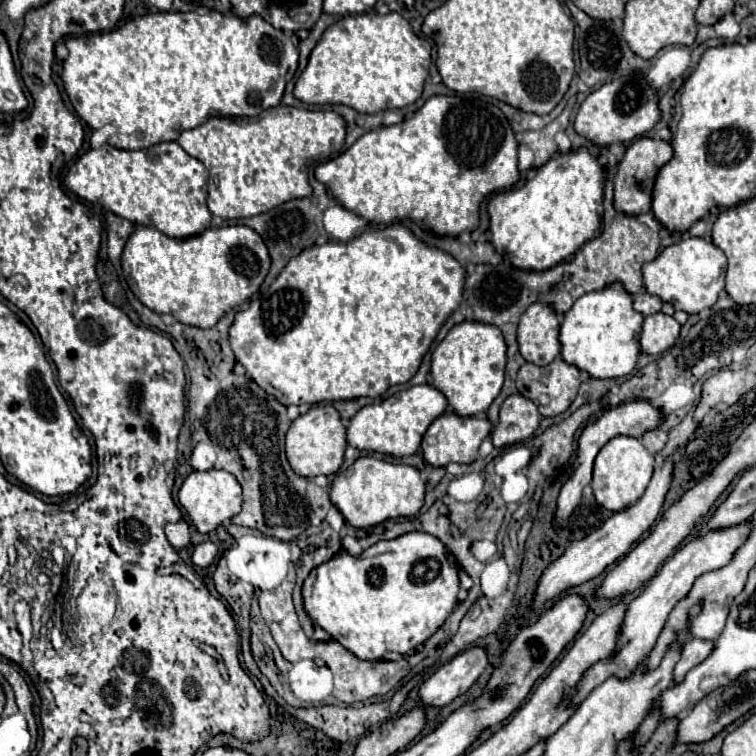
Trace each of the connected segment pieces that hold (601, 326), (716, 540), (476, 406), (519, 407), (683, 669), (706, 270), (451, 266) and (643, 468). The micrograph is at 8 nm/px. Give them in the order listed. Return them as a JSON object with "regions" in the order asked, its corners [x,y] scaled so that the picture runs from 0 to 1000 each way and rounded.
{"regions":[[[[812,376],[794,386],[778,386],[759,399],[741,429],[738,450],[743,455],[743,474],[791,503],[831,497],[847,468],[844,442],[849,423],[852,418],[836,407],[836,392],[823,378]]],[[[984,688],[974,696],[963,696],[963,698],[952,698],[952,701],[939,701],[937,706],[929,709],[918,709],[910,720],[905,720],[894,733],[889,733],[868,757],[868,762],[854,772],[854,778],[831,799],[828,807],[828,817],[820,833],[820,844],[817,844],[817,854],[815,854],[815,865],[807,868],[804,873],[796,873],[791,878],[786,878],[775,894],[767,899],[765,910],[762,910],[762,921],[759,929],[770,929],[788,907],[794,907],[804,894],[817,894],[817,897],[828,897],[836,892],[836,886],[860,865],[860,860],[865,857],[873,833],[878,831],[886,810],[892,807],[892,802],[910,788],[910,783],[915,780],[915,772],[921,770],[923,762],[939,757],[939,754],[950,754],[955,749],[960,749],[968,735],[974,733],[974,728],[987,717],[989,706],[995,701],[992,688]]],[[[611,426],[603,429],[571,466],[571,511],[590,524],[601,548],[632,550],[643,545],[653,526],[661,521],[667,505],[667,484],[669,455],[664,439],[656,431],[643,431],[635,426]]],[[[688,521],[672,524],[661,540],[661,558],[651,571],[651,587],[656,593],[683,587],[701,579],[714,563],[714,548],[706,532]]],[[[913,844],[905,857],[902,857],[902,870],[892,884],[892,902],[899,902],[907,889],[918,881],[923,881],[926,876],[931,876],[939,862],[944,860],[944,847],[931,847],[931,844]]],[[[910,312],[873,333],[865,347],[854,347],[854,352],[849,352],[849,362],[857,389],[870,392],[881,402],[889,402],[892,410],[923,415],[934,407],[942,407],[950,397],[952,384],[958,384],[960,339],[942,320]]],[[[519,296],[508,304],[497,304],[497,307],[481,307],[471,315],[466,315],[463,320],[431,320],[426,325],[413,325],[399,331],[394,339],[389,339],[376,357],[370,360],[370,365],[360,373],[360,378],[354,381],[354,386],[347,392],[336,392],[328,402],[325,410],[317,410],[304,431],[302,439],[302,450],[307,458],[307,466],[312,471],[312,479],[317,479],[325,489],[325,495],[357,524],[362,524],[370,534],[384,537],[384,534],[421,534],[421,532],[455,532],[455,529],[466,529],[466,526],[500,526],[505,524],[516,511],[521,508],[534,508],[540,505],[561,468],[566,466],[569,455],[574,452],[582,431],[593,423],[593,418],[606,407],[608,397],[611,397],[611,381],[614,381],[614,354],[590,333],[577,331],[563,325],[561,320],[556,320],[553,315],[545,312],[545,307],[532,299],[532,296]]],[[[815,577],[791,598],[786,611],[783,646],[788,664],[810,677],[825,675],[847,661],[847,656],[854,651],[862,635],[862,627],[865,627],[865,603],[847,587],[847,582],[836,577]]]]}

